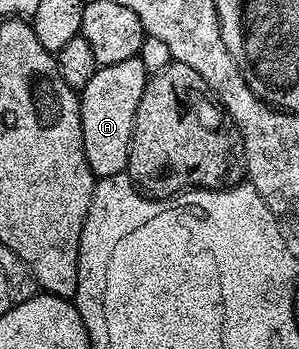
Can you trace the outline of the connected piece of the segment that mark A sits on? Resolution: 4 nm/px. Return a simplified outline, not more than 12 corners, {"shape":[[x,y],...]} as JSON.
{"shape":[[144,61],[99,67],[82,87],[95,180],[126,171]]}

